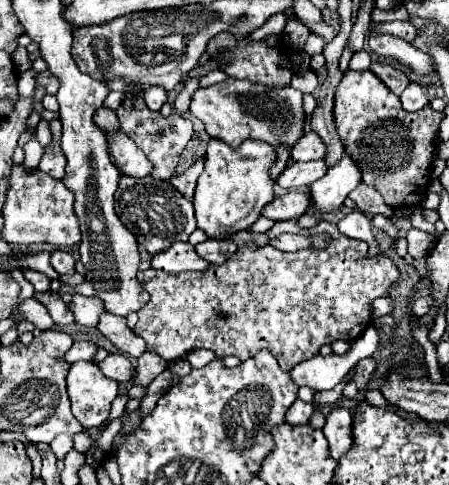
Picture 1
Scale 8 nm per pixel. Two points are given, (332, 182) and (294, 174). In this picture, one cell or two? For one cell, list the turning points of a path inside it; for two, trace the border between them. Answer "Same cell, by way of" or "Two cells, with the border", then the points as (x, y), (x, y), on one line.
Two cells, with the border (308, 190), (313, 183), (316, 183), (316, 180), (319, 180), (320, 178), (322, 178), (322, 176), (326, 175), (326, 172), (328, 172), (329, 167)

